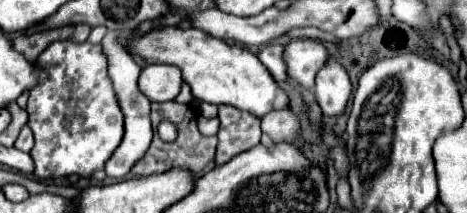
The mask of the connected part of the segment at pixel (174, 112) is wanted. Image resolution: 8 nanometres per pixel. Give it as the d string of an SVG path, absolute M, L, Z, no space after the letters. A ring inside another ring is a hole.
M162 102L162 104L152 104L152 128L154 128L154 140L148 148L148 152L144 154L144 158L134 166L132 174L134 176L150 176L150 174L162 174L162 172L168 172L172 168L182 168L182 170L188 170L192 174L198 174L204 170L204 166L208 162L214 160L214 150L216 150L216 136L202 136L196 128L196 120L198 120L198 114L192 106L186 106L186 104L178 104L178 102ZM162 120L172 120L178 128L178 138L174 142L164 142L156 128Z

